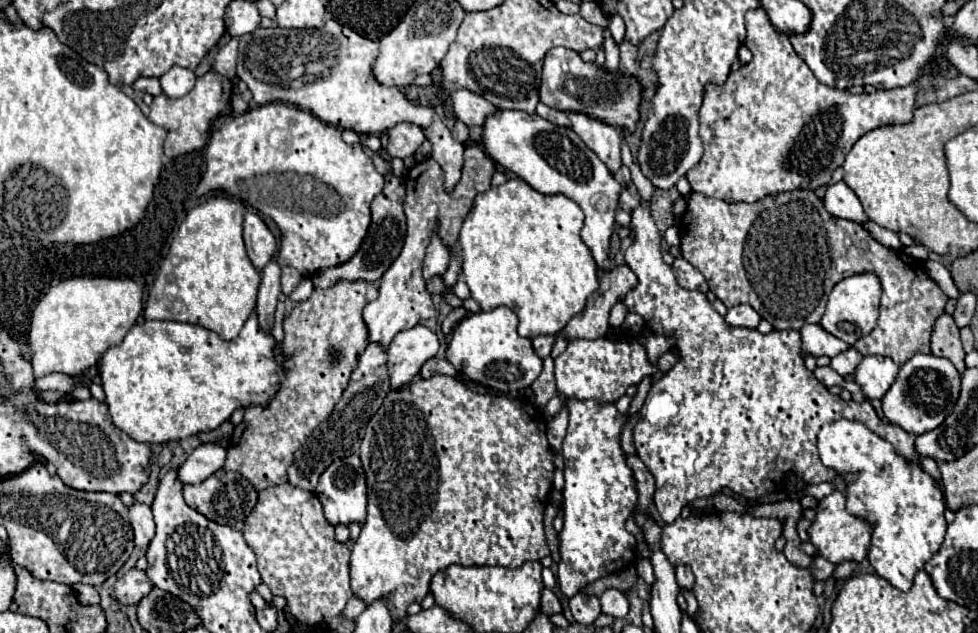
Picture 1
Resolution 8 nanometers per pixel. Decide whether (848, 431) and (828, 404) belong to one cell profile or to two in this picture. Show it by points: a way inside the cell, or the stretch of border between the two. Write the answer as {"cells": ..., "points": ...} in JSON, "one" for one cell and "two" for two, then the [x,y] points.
{"cells":"two","points":[[818,437],[818,433],[823,426],[842,419],[861,422],[873,434],[876,434]]}

